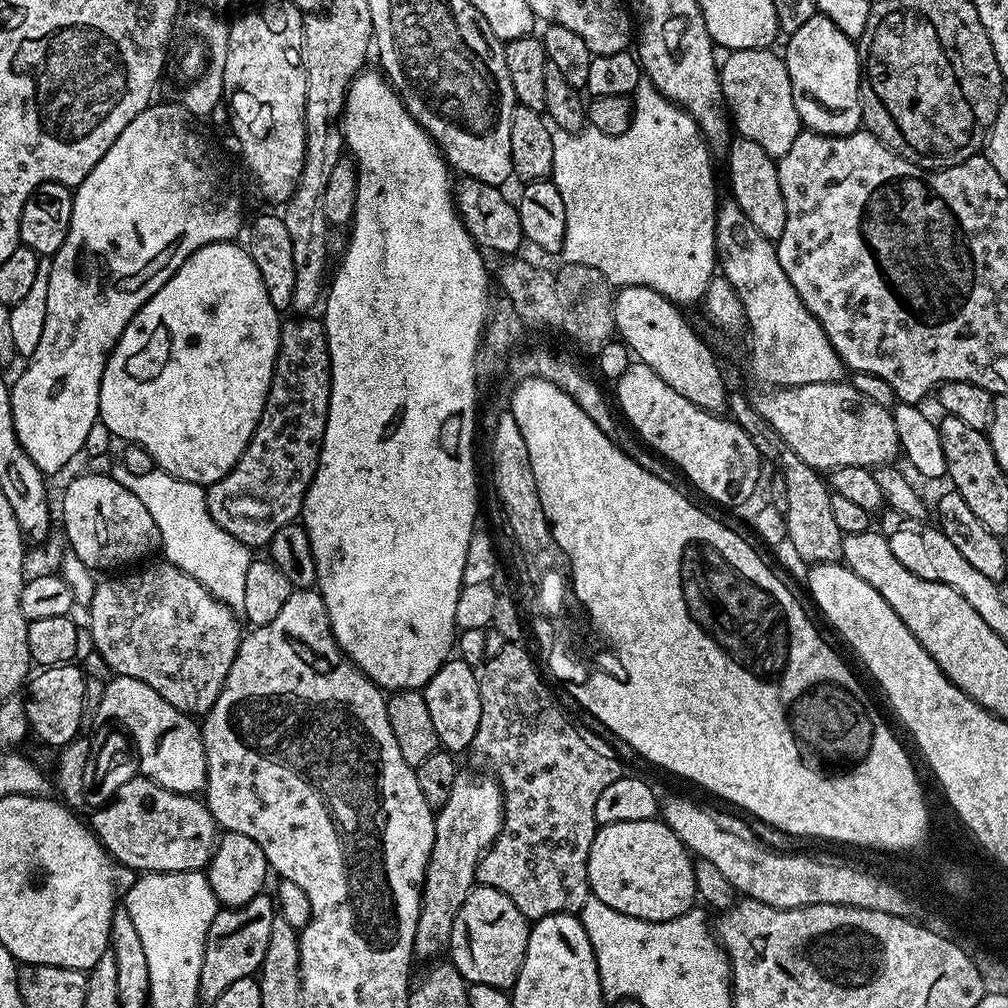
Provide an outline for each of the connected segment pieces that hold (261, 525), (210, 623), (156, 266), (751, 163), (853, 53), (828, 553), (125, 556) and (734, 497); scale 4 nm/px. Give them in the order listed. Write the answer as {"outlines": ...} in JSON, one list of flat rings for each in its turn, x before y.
{"outlines":[[[296,314,293,317,293,320,285,319,280,325,280,341,278,342,278,354,276,355,274,370,272,371,272,385,266,394,264,409,260,415,258,426,252,435,252,441,248,443,246,450,240,455,236,465,221,480,207,485,206,488,210,518,214,518,214,522,218,522,218,526,222,526,222,530,226,530,226,534,238,538,238,542,245,544,249,550,257,550,256,548,263,549,272,541,274,534,278,530,282,530,282,526,295,524,301,519,304,511,304,495,314,478,316,467,320,461,320,451,322,450,324,431,326,430,326,422,328,421,328,407,330,406,330,394,332,393,332,359,330,358,323,319,316,317,315,320,315,315,312,314]],[[167,562,159,563,149,563,144,566,149,568,141,567,127,574,116,574,113,575,116,576,113,580,101,579,97,583,92,600,86,606,92,644,96,647,97,654,104,659,109,673,138,678,138,682,146,682,146,686,158,690,158,694,162,694,162,698,166,698,170,706,193,718,203,718,214,706,226,682,226,674,230,674,230,666,234,666,234,658,242,639,241,621,237,613,214,598,210,590,202,586,202,582,190,578,190,574,186,574,178,566]],[[153,102,149,104,132,119,130,126,126,126,126,130,122,130,122,134,118,134,114,146,110,146,110,150,106,150,106,154,100,159,98,166,94,166,94,170,90,170,88,177,81,184,75,185,70,230,66,234,66,242,62,242,62,246,52,257,53,266,50,269,49,290,47,291,41,337,38,338,38,344,33,349,30,359,25,363,29,364,25,366,24,373,17,378,16,384,14,380,10,388,14,430,18,442,24,447,26,454,30,454,32,460,42,461,45,469,64,468,76,455,81,455,87,434,90,433,90,428,98,421,100,415,100,387,108,355,116,349,116,343,120,341,121,334,134,318,134,314,138,314,141,306,154,294,158,294,158,290,162,290,162,286,166,286,166,282,170,282,172,275,180,269,182,262,186,262,186,258,190,258,190,254,194,254,207,244,235,241,236,235,240,232,240,196,236,193,231,178,228,177,228,168,224,164,216,165,207,138,202,133,196,132,192,123,194,123,194,117,183,103,159,104,159,102]],[[743,138,733,139,726,153,728,159,728,184,732,187,731,199,750,218,754,230,770,241,777,241,786,230,786,202,782,202,782,186,778,186,777,161,762,146]],[[815,15,810,22,794,30,788,37,788,45,782,48,784,65,790,74,790,90,794,94,794,110,798,110,801,125,809,132,823,136,848,136,861,127,860,78,862,75,862,52,857,41,852,40,830,18]],[[781,447,780,451,780,472,784,475,784,504,782,511,784,514,784,530,787,543,792,543,792,548,805,560,805,565,813,564,834,564,844,559,844,533,838,530,838,525,834,523,834,518,830,514,830,484,821,473,815,468,806,466,798,454,794,454,790,449]],[[111,474,87,475,74,477,64,492,64,532,68,535,69,546,72,547,69,548,71,555,79,558,89,570,97,570,96,568,124,570,147,561,149,559,147,556,160,548,160,531,154,518,150,518,150,510,140,501,139,496,118,483]],[[639,362,628,367,626,374,615,381,614,388,620,399,619,411,622,416,624,411,634,432,636,427,637,434,654,451,673,460,698,491,720,504,744,504,755,494,762,453,754,448,746,431,740,429,736,421,694,406,694,402,682,398,678,390,670,390,650,366]]]}

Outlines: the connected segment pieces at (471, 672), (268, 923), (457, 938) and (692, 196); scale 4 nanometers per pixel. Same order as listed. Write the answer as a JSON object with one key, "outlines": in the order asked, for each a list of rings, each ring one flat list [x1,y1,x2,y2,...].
{"outlines":[[[450,658,440,667,438,674,422,690,426,707,434,721,434,731,438,733,441,749,453,754,471,749,474,734,478,734,478,722,482,718,482,698,480,678,477,669,461,658]],[[261,894,241,908,221,907,205,940,205,956,201,968,199,999,212,1005,238,978,259,973,270,946,270,930,278,915,271,895]],[[473,887,462,910,458,910,458,918,454,918,448,943,450,962,469,985,511,989,522,970,529,931,530,922,506,894,493,888]],[[641,79,634,93,634,111,630,130,626,134,611,136,602,134,602,130,594,130,585,126,579,132,553,131,554,142,554,166,550,177,554,186,558,186,558,194,562,194,562,202,566,206,566,238,564,239,564,251,562,253,563,263,581,263,592,266,608,279,613,286,629,288,630,286,642,286,652,288,658,294,662,294,673,304,685,306,684,304,697,304,703,301,707,294,713,277,718,272,718,261,716,258,716,172,712,169,714,153,704,141,704,135,700,133,700,127,694,122,694,118,685,108,679,108,672,100,667,100,659,92,652,81]]]}

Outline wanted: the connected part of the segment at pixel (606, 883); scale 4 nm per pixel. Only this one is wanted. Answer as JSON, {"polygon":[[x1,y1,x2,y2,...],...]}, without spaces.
{"polygon":[[660,818,597,827,588,859,588,887,610,910,650,922,678,918,698,900,693,857]]}

